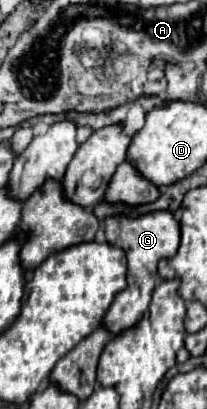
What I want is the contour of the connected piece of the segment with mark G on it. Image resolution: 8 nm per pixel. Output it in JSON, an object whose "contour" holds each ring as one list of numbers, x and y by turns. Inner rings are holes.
{"contour":[[158,211,158,213,148,213,138,219,126,219,126,217,108,217,104,221,104,231,106,231,106,241,114,247,124,249,126,259,128,259,128,289,116,295,112,301,108,313,102,319,102,327,110,335,120,335,126,329,132,329,138,325,142,315,146,313,152,291,156,287,156,265,160,259,174,257,178,251,180,243,180,225,176,223,174,215,168,211]]}

